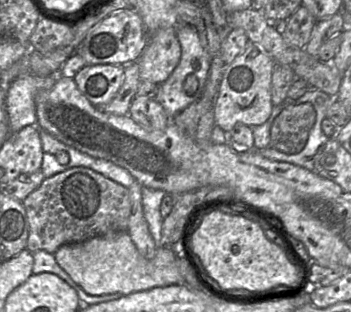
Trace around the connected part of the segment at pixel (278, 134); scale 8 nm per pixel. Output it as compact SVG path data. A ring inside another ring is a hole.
M289 103L272 123L269 146L289 154L300 152L306 145L315 116L311 103Z

